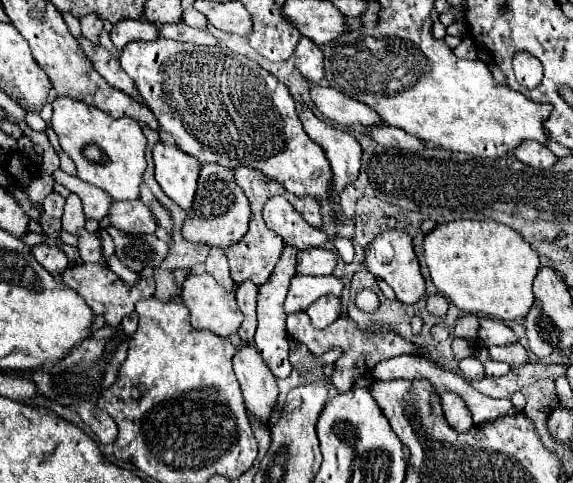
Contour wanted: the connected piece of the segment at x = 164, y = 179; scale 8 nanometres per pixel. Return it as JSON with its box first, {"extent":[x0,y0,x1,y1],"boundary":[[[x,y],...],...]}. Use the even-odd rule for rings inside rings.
{"extent":[152,142,202,210],"boundary":[[[158,142],[152,154],[156,162],[156,182],[160,184],[160,188],[180,208],[190,210],[202,164],[196,158],[184,154],[174,144]]]}

